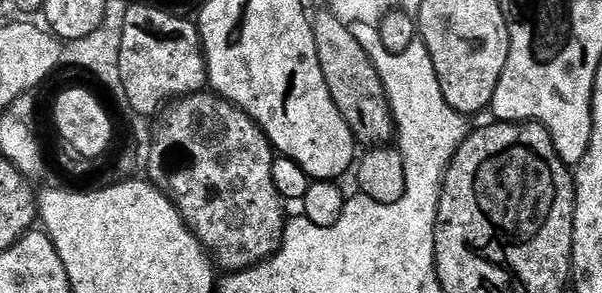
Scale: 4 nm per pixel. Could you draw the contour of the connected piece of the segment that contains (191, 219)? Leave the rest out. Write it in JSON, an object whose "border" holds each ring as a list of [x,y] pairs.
{"border":[[[212,92],[190,94],[183,98],[175,99],[175,101],[159,115],[159,118],[160,127],[156,126],[152,135],[150,160],[146,169],[147,181],[161,190],[176,206],[176,209],[180,211],[180,215],[184,218],[185,224],[191,228],[194,237],[202,243],[205,250],[208,251],[213,263],[215,263],[221,271],[239,272],[241,270],[248,270],[252,266],[257,266],[260,262],[271,258],[279,247],[280,235],[283,233],[286,225],[286,217],[284,218],[284,207],[286,206],[280,194],[275,190],[273,180],[271,180],[274,151],[268,137],[261,132],[260,127],[253,122],[252,117],[242,113],[237,106],[232,105],[232,103],[225,100],[225,98],[221,98]]]}

